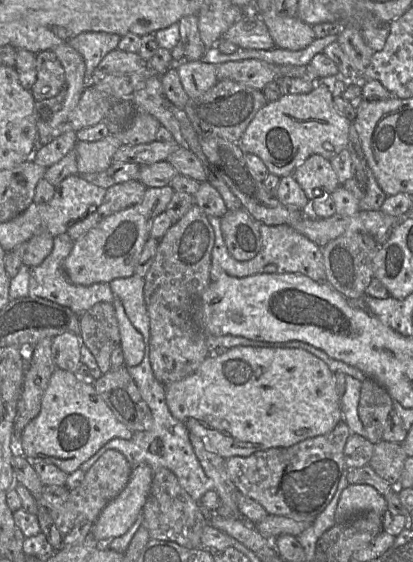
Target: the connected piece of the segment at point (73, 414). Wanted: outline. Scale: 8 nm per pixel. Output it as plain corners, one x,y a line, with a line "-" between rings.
55,369
42,396
39,414
27,424
18,438
18,452
31,461
45,461
71,474
111,439
130,439
132,435
133,432
115,417
92,384
85,383
71,372

